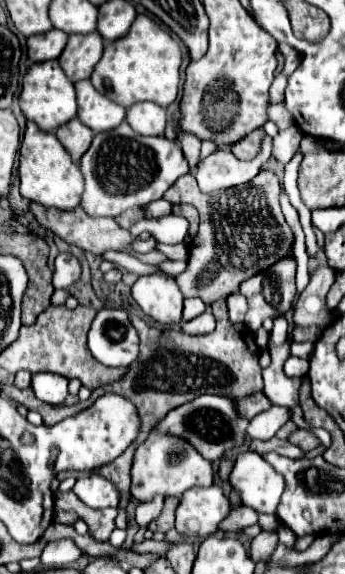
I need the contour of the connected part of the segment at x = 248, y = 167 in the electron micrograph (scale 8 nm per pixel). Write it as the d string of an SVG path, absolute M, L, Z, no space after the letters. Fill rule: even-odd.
M265 137L261 145L261 153L251 161L239 161L227 147L217 149L197 165L195 179L199 183L199 189L203 193L213 193L217 189L231 189L235 185L243 185L245 181L251 181L269 161L271 147L273 147L273 139Z

